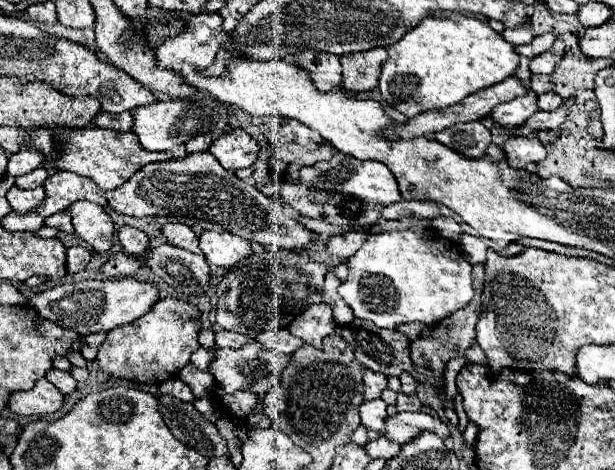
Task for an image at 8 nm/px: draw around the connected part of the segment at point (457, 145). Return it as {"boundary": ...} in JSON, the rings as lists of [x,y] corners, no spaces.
{"boundary":[[[470,121],[448,127],[436,133],[434,139],[468,159],[480,159],[490,145],[490,131],[482,125],[482,121]]]}

